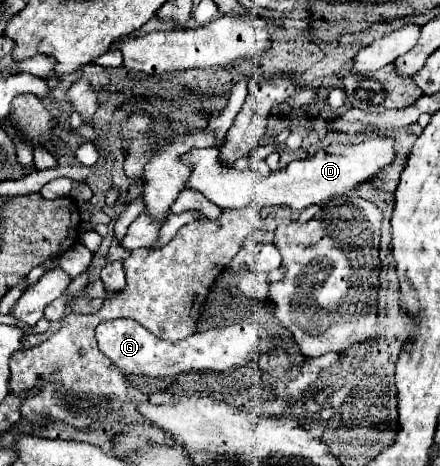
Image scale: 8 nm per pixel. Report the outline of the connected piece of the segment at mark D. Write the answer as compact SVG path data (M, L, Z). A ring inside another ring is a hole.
M372 136L362 144L334 144L320 150L312 157L290 164L286 170L272 172L268 178L258 178L252 170L236 170L218 162L218 150L192 150L186 160L194 164L188 188L202 192L210 202L220 208L242 208L250 200L260 202L260 206L288 206L294 210L304 210L312 204L322 204L330 196L340 196L356 190L358 184L366 182L370 176L378 174L386 164L394 160L394 140L386 136Z

